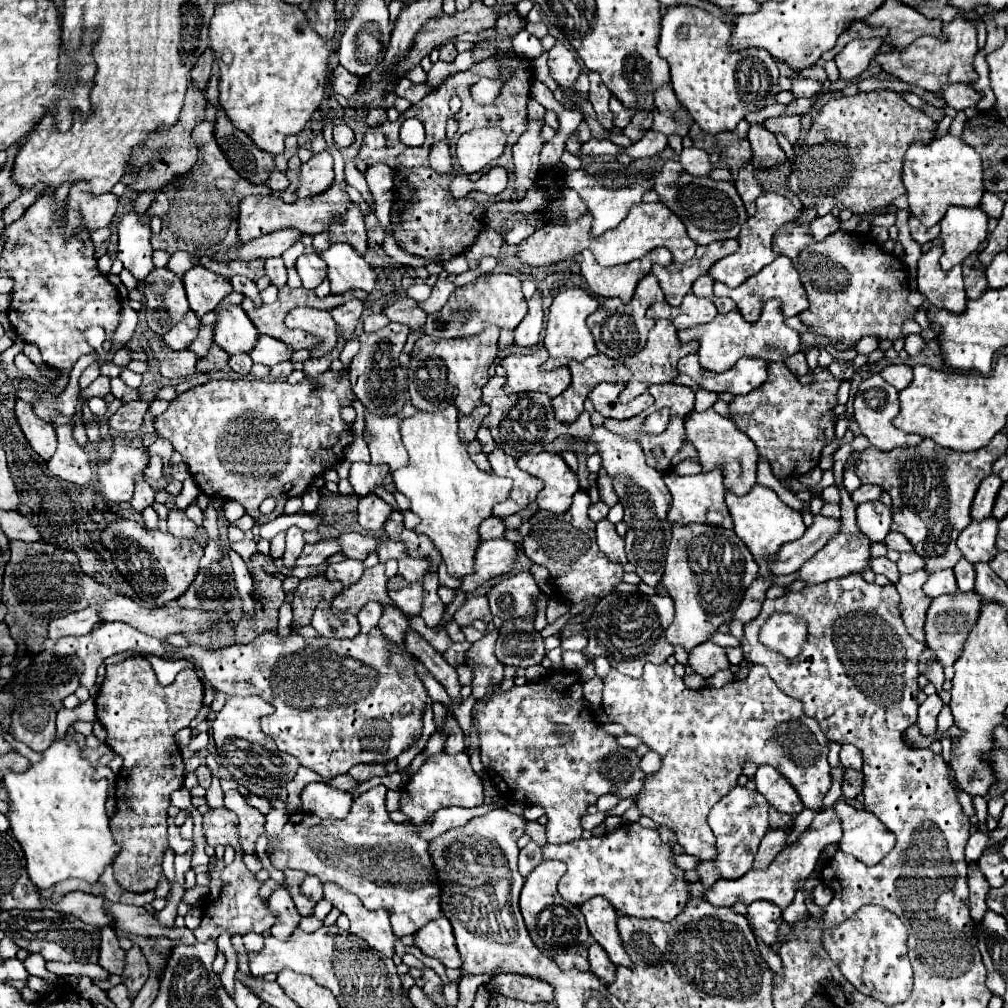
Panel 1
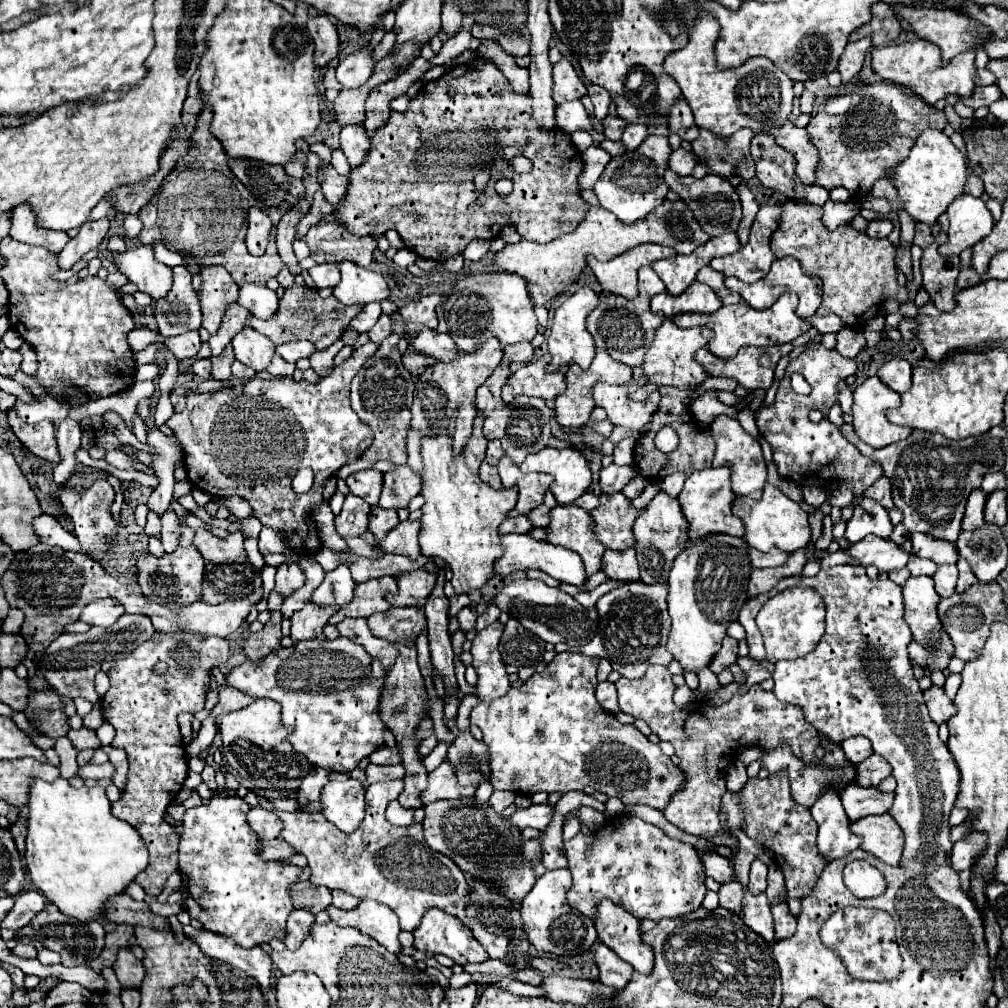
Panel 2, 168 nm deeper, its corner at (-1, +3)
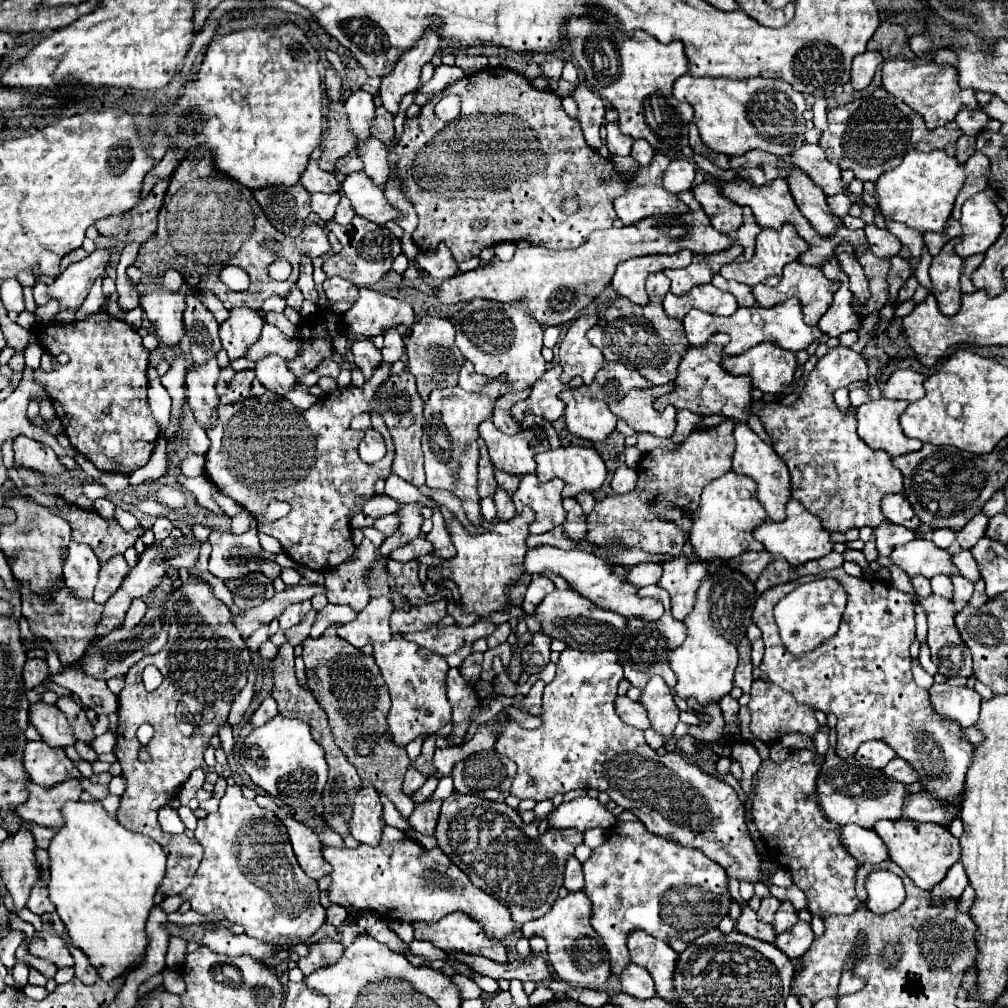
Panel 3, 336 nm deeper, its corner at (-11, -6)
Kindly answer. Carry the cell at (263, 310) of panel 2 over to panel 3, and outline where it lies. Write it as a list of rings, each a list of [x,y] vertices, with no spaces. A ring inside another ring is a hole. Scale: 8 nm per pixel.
[[[262,313],[264,319],[270,323],[270,325],[276,325],[280,331],[284,331],[288,337],[296,337],[296,327],[282,315],[282,313]]]

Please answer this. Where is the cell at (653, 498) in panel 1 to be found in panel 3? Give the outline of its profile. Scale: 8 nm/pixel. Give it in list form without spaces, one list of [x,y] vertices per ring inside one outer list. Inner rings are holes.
[[[680,555],[668,563],[662,565],[664,573],[658,581],[658,587],[666,589],[670,593],[672,601],[672,615],[674,619],[684,619],[696,601],[696,589],[700,587],[700,581],[704,581],[708,573],[708,565],[694,561],[690,563],[686,555]]]

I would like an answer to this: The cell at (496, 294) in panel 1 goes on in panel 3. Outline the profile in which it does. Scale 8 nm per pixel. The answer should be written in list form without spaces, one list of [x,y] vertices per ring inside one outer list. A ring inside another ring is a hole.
[[[474,299],[450,319],[456,327],[456,347],[474,365],[474,371],[488,379],[504,375],[510,391],[522,391],[532,387],[536,379],[546,371],[542,359],[542,327],[534,317],[528,317],[522,303],[506,305],[486,299]]]

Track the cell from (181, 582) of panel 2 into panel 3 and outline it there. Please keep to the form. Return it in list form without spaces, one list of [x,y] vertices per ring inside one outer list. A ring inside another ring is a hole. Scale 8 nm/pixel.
[[[190,577],[182,589],[170,593],[166,611],[172,617],[166,647],[156,655],[148,655],[138,661],[126,673],[126,685],[118,695],[120,725],[116,733],[118,745],[114,755],[122,765],[126,791],[122,795],[116,819],[126,829],[144,833],[162,845],[168,865],[160,891],[166,895],[180,895],[190,885],[202,861],[202,847],[186,835],[164,833],[158,823],[158,809],[176,797],[178,789],[188,781],[194,769],[204,765],[208,741],[228,721],[230,707],[248,681],[250,651],[240,637],[240,631],[232,625],[230,609],[212,595],[210,585],[198,581],[196,577]],[[144,665],[154,665],[164,675],[162,685],[152,693],[148,693],[142,683]],[[182,715],[190,715],[194,719],[196,731],[190,737],[176,731],[178,717]],[[142,723],[150,723],[154,727],[152,741],[144,745],[150,761],[138,759],[142,743],[136,739],[136,729]]]

